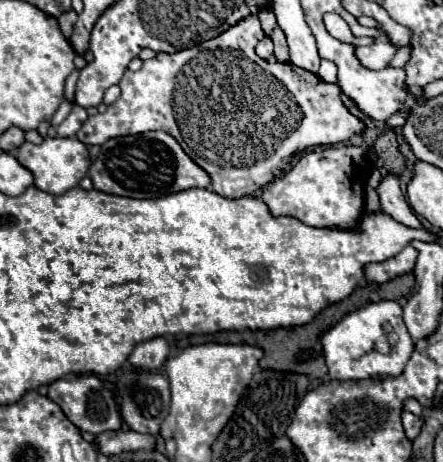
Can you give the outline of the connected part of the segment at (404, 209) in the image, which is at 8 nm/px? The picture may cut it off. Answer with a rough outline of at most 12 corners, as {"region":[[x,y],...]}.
{"region":[[382,176],[376,192],[382,212],[404,226],[422,228],[404,200],[398,176]]}

